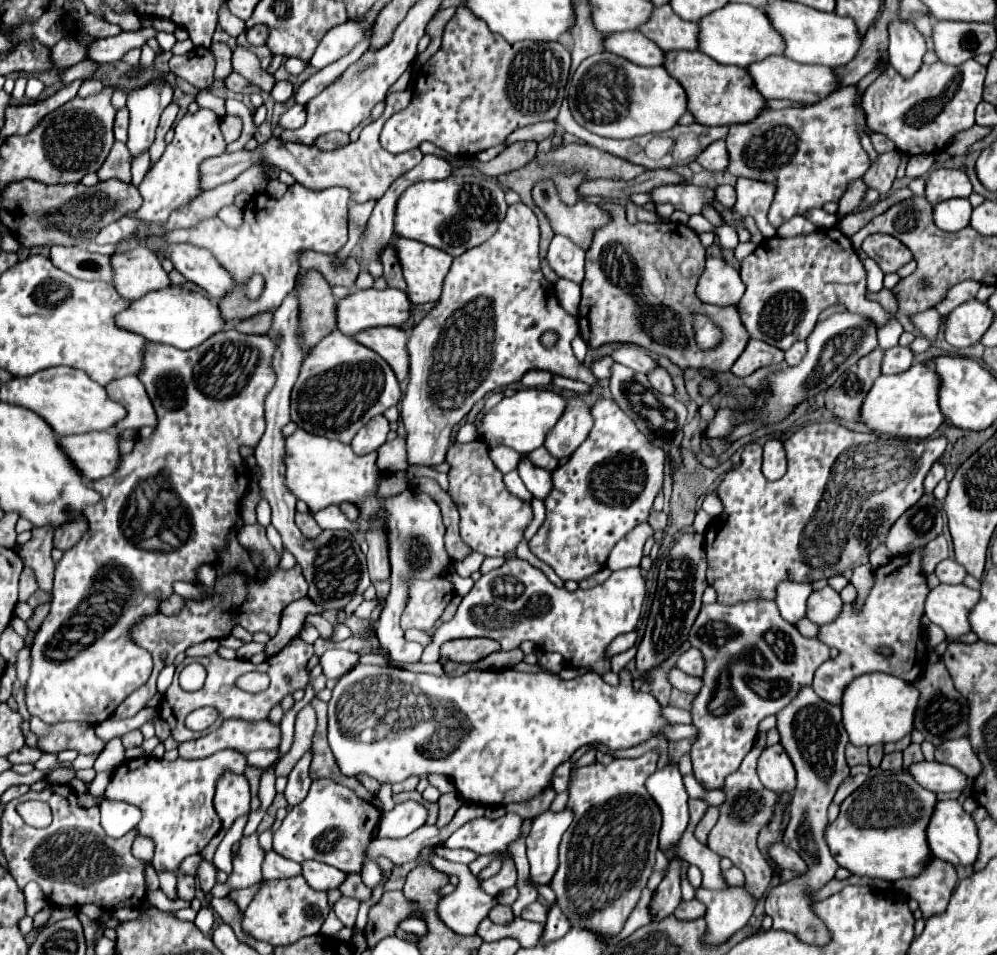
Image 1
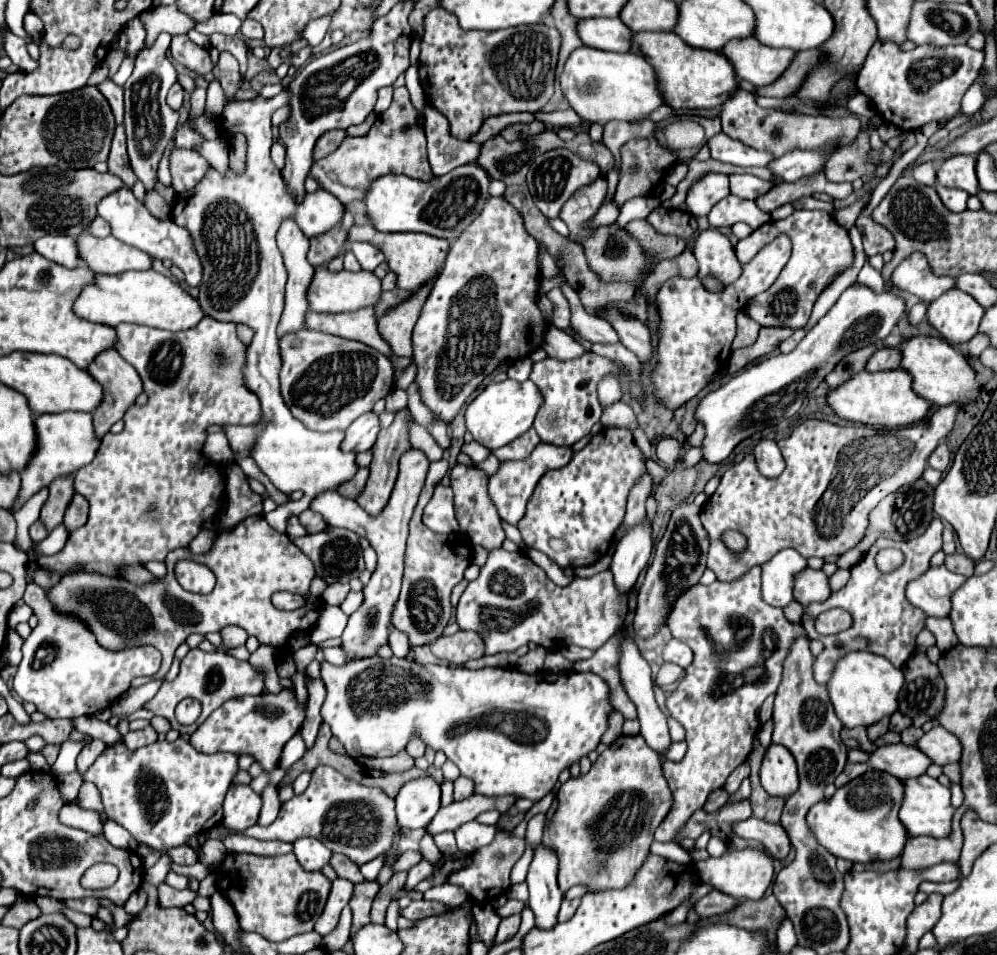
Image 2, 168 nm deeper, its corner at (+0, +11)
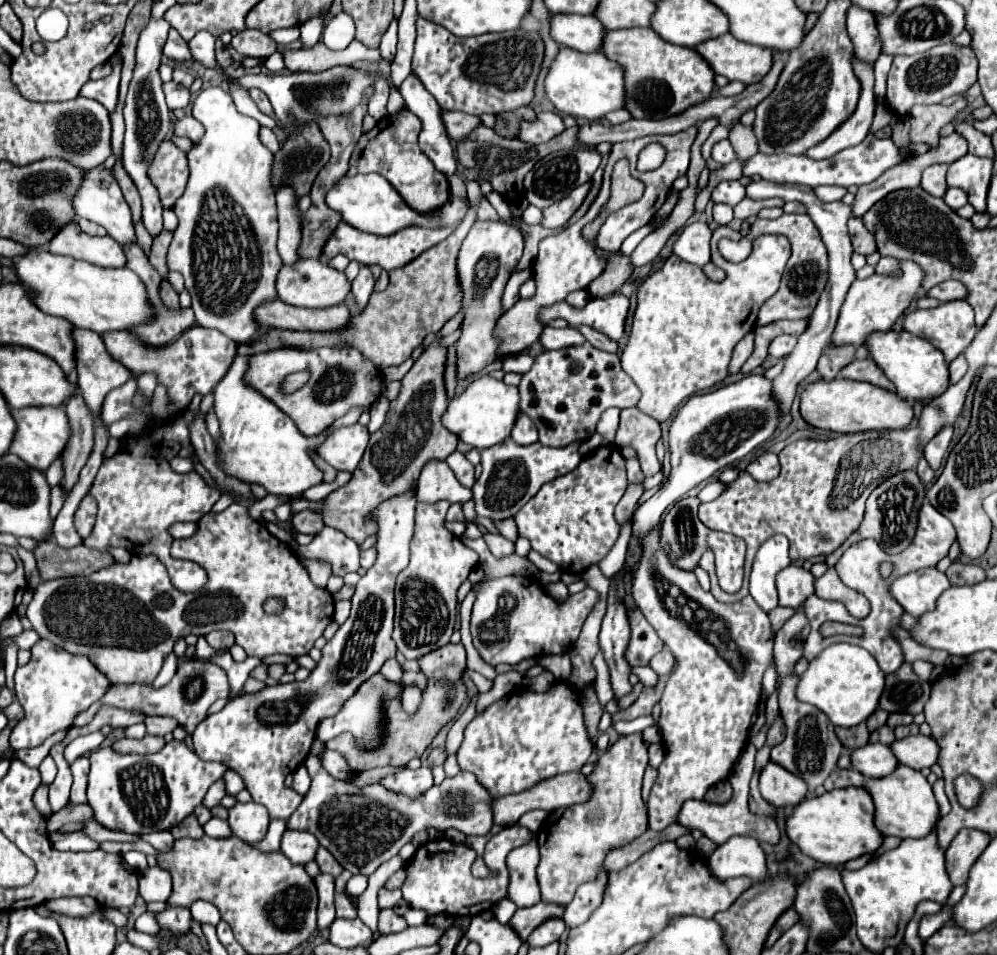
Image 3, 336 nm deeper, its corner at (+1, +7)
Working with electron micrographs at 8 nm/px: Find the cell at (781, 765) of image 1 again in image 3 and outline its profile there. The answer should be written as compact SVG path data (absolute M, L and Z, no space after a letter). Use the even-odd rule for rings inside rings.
M768 762L760 772L760 794L772 806L796 806L806 798L808 784L782 766Z

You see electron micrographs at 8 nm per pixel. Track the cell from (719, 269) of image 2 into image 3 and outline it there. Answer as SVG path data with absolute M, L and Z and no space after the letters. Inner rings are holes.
M706 222L688 224L678 234L672 252L688 264L704 266L710 262L710 236L712 230L706 226Z

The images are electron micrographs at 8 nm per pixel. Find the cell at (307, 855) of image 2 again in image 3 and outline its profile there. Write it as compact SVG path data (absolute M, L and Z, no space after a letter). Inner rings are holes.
M286 830L282 836L280 850L294 864L306 864L314 860L314 852L318 850L318 840L314 834L304 830Z

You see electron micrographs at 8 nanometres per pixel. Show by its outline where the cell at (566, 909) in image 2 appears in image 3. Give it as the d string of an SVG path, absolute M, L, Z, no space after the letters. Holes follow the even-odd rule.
M600 872L592 882L586 882L576 890L574 900L566 906L564 922L568 926L578 926L586 922L590 914L598 908L598 904L602 904L604 890L606 890L606 874Z

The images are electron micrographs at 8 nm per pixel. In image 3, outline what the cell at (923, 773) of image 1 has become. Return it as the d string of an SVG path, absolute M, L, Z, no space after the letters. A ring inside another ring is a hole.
M864 744L850 752L852 768L864 774L866 778L882 778L894 772L898 766L896 756L884 744Z

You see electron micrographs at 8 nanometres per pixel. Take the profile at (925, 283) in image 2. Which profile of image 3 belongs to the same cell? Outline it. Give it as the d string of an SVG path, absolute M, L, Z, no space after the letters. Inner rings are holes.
M880 258L880 262L876 264L876 272L880 274L892 274L892 270L898 270L898 260L896 258Z

